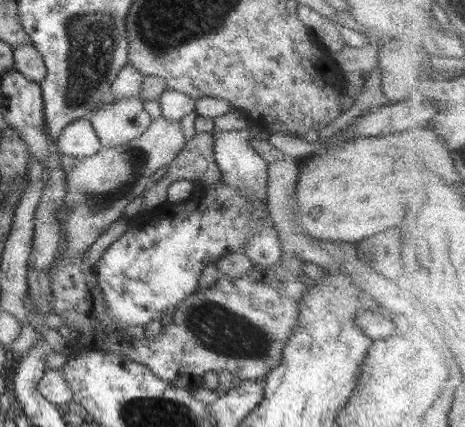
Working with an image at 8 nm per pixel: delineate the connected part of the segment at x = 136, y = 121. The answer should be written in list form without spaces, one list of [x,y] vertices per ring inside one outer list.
[[[140,97],[102,103],[90,111],[88,118],[103,148],[122,145],[140,137],[152,121]]]

